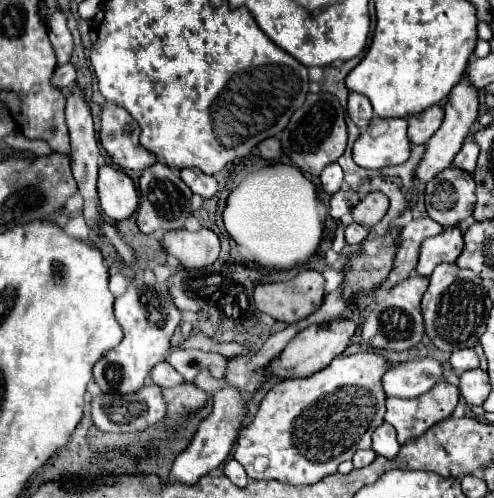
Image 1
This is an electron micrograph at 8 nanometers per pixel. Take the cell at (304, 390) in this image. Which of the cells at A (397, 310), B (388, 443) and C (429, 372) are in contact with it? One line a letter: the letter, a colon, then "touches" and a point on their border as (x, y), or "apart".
A: touches (376, 349)
B: touches (373, 433)
C: touches (382, 382)

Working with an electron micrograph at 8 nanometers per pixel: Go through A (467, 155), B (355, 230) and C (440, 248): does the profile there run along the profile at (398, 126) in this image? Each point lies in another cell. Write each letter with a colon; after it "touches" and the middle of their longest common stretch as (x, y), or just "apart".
A: apart
B: apart
C: apart

